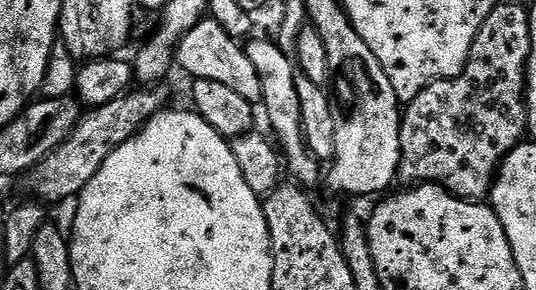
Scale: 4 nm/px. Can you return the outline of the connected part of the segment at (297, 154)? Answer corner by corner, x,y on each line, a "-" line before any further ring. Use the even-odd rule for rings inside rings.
259,35
253,36
247,42
246,52
250,63
258,71
258,79
262,83
262,106
268,112
268,121
272,124
272,129
276,132
275,140
278,142
279,152
282,154
283,164
292,172
291,180
301,186
321,184
322,171
320,175
320,165
316,162
314,154
308,150
308,145
304,142
304,113
306,106
300,102
301,86
296,86
298,81
298,69
293,58
280,50
279,44
275,40
267,41

